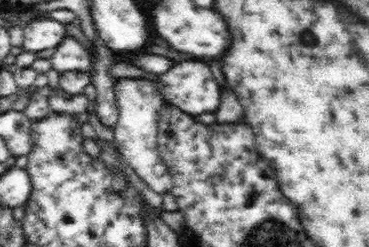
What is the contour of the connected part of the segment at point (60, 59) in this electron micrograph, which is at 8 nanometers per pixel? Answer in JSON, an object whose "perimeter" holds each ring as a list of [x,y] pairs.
{"perimeter":[[[65,36],[56,52],[49,59],[52,64],[53,77],[66,71],[87,73],[91,64],[87,49],[73,37]]]}

